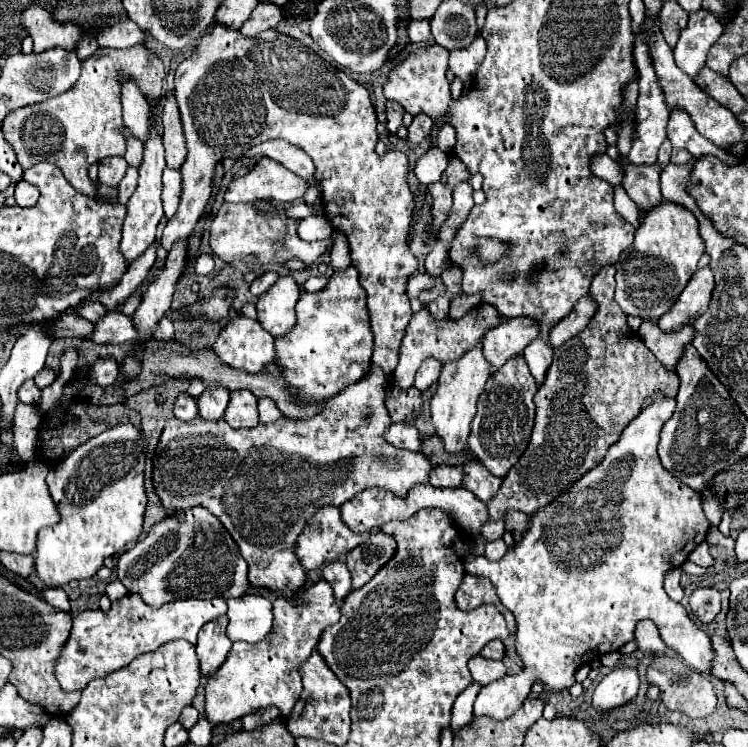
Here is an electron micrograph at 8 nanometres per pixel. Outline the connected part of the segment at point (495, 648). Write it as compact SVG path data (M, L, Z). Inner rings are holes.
M493 641L493 643L487 643L487 645L481 649L479 655L485 657L485 659L503 659L503 657L505 657L505 647L503 647L501 641Z

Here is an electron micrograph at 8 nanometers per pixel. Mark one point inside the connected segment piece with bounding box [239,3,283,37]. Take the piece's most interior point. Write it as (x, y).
(264, 17)

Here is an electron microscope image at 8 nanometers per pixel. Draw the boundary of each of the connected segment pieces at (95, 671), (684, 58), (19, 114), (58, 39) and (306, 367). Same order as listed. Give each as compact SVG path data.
M127 593L125 597L113 601L109 613L95 609L83 611L73 617L73 631L69 643L65 643L63 647L55 675L61 681L63 691L81 691L87 687L91 679L105 677L129 665L137 655L155 651L167 641L185 639L195 645L199 629L225 613L227 613L225 599L209 599L209 601L183 599L153 609L147 603L143 603L139 595Z
M701 7L699 11L689 15L687 27L681 31L675 53L675 63L681 67L689 77L697 75L699 69L705 67L705 59L709 53L709 47L721 37L723 25L717 15L713 15L709 9Z
M135 45L131 49L101 47L81 63L81 77L69 91L57 95L57 99L47 99L43 103L21 107L9 113L1 127L7 143L17 155L19 165L23 169L29 169L41 161L49 161L63 171L65 179L77 191L97 199L95 183L87 177L89 165L105 157L125 153L125 139L121 135L123 119L117 69L125 67L133 77L137 77L137 85L141 87L141 91L157 91L157 95L161 95L161 83L165 77L163 63L157 57L157 63L153 63L153 71L145 71L145 55L149 55L149 49L143 45Z
M39 5L27 7L21 15L21 21L29 35L33 37L35 43L33 51L45 51L49 47L65 47L73 51L75 43L85 35L83 29L79 29L73 23L61 25L51 21L49 13Z
M351 267L333 273L329 287L319 293L303 293L295 305L297 321L285 335L275 337L277 365L283 369L285 387L303 403L327 401L345 387L359 383L371 367L373 334L367 317L365 291Z

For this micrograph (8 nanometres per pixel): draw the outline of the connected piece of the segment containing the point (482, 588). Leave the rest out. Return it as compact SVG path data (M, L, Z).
M465 573L457 593L455 593L455 601L457 601L457 607L461 611L471 611L483 603L491 603L495 605L499 611L503 614L507 627L510 633L515 633L515 618L511 612L509 612L499 601L497 593L495 593L495 587L489 579L485 577L477 577L477 575L469 575Z

